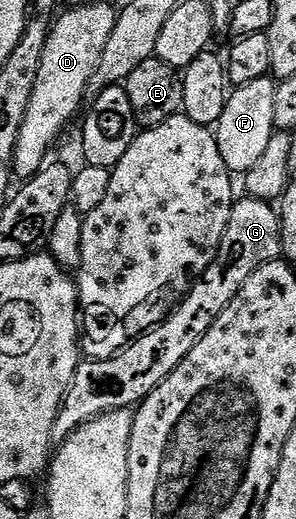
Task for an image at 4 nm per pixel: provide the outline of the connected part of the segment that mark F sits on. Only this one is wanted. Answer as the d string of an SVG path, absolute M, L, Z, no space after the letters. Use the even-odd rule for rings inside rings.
M271 77L253 80L245 86L235 87L226 100L226 108L222 108L222 116L216 121L214 133L218 152L222 152L222 160L229 172L243 176L262 156L266 144L270 144L273 134L277 133L274 124L274 92L276 82Z

